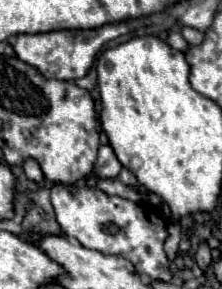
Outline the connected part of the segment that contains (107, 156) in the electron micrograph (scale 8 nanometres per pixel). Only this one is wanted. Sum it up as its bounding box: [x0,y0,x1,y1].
[92,145,122,179]

